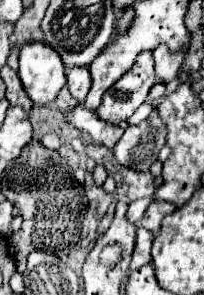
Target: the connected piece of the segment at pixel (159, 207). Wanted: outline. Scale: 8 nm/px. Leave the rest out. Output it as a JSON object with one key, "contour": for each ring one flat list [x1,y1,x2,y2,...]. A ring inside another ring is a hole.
{"contour":[[153,199,153,203,147,207,143,219,141,219,141,225,151,231,153,235,159,233,161,229,161,221,165,215,173,213,175,211,175,205,173,203,167,203,167,201,159,201,159,199]]}

